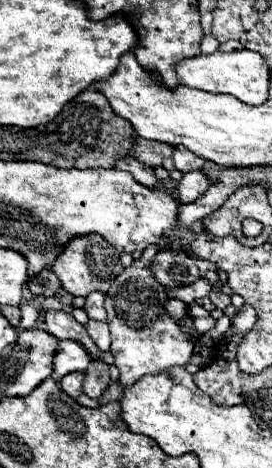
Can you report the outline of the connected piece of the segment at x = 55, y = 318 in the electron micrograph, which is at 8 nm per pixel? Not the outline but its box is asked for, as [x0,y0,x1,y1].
[45,311,101,359]

